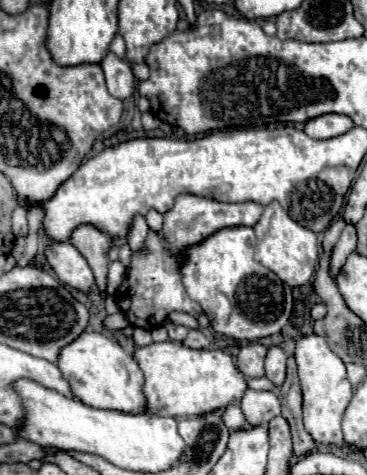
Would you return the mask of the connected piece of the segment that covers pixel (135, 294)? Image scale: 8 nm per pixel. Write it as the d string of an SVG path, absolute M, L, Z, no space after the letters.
M178 195L172 211L164 213L164 225L160 231L148 231L144 245L140 251L132 251L130 265L126 269L126 277L116 293L116 303L120 311L126 315L128 323L142 329L156 329L166 323L168 313L184 311L194 317L200 317L204 311L196 301L190 301L186 289L180 279L180 267L184 265L184 251L188 247L202 243L208 235L214 235L226 227L246 225L252 227L260 219L264 207L260 203L222 203L216 199L200 197L200 195Z

